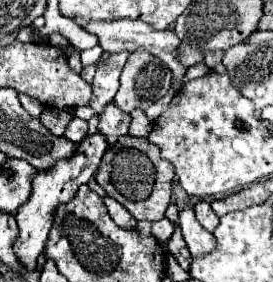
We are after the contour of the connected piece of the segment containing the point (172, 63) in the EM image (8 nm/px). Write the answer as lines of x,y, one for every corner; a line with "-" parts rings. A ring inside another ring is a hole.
112,19
112,21
90,21
90,23
84,23
82,25
84,31
96,35
100,39
100,47
104,51
110,51
110,53
120,53
120,51
136,51
136,49
144,49
148,53
152,53
154,57
158,57
162,63
166,63
170,69
172,69
173,80
172,86
168,92
168,95
154,102
146,111
146,115
149,120
154,123
168,108
172,98
177,94
179,86
183,82
184,73
186,73
186,67
182,63
178,63
176,59
176,47
178,47
178,37
172,29
164,29
164,31
156,31
152,29
148,23
142,23
142,21
132,21
132,19

